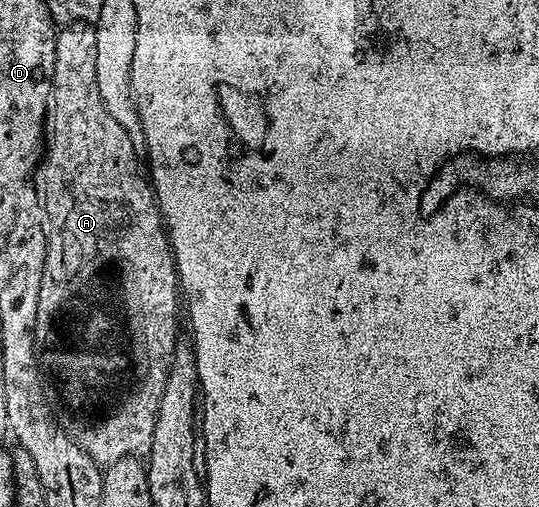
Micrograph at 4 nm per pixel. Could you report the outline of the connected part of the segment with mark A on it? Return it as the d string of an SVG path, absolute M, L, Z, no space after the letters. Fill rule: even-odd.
M89 22L64 25L58 31L55 42L55 70L53 71L53 89L45 111L45 134L43 137L43 155L39 161L39 191L45 209L45 218L51 231L48 233L49 245L45 259L45 273L39 290L39 310L37 311L37 347L39 364L42 369L50 368L53 389L47 392L47 400L59 421L61 429L69 435L74 444L83 449L99 466L107 466L124 456L140 457L148 453L151 438L155 434L155 422L159 414L159 402L167 386L167 376L179 342L177 336L177 308L179 312L179 285L177 283L177 262L173 259L173 248L169 244L169 234L165 231L157 197L153 194L152 183L143 171L132 145L132 140L103 104L99 94L95 72L96 29Z

